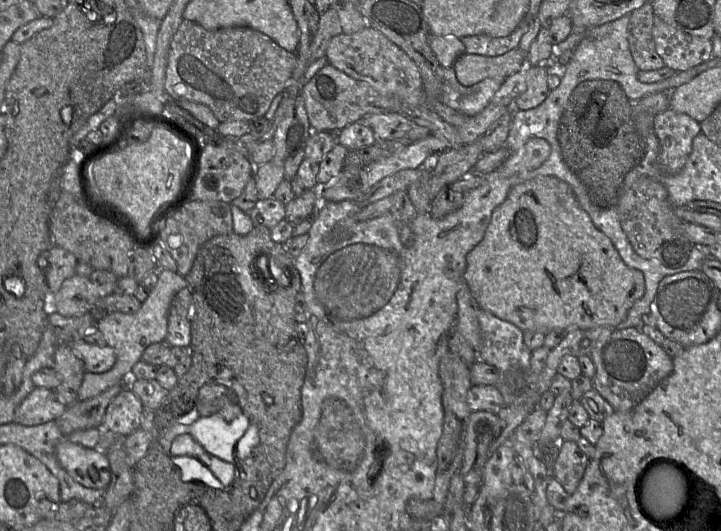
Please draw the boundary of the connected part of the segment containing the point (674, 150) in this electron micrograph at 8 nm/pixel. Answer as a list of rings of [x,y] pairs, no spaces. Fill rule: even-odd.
[[[669,109],[654,115],[654,132],[659,142],[657,165],[667,174],[677,174],[692,151],[692,141],[701,133],[698,121]]]

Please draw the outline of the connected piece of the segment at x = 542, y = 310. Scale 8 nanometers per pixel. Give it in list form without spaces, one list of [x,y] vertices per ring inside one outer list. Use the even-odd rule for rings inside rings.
[[[552,176],[536,177],[514,186],[506,200],[493,211],[483,240],[467,255],[466,262],[464,281],[480,310],[510,322],[522,331],[532,330],[546,334],[552,330],[566,332],[576,328],[585,330],[598,327],[615,328],[626,319],[629,310],[645,294],[644,274],[625,264],[610,238],[595,227],[590,216],[581,208],[571,187]]]

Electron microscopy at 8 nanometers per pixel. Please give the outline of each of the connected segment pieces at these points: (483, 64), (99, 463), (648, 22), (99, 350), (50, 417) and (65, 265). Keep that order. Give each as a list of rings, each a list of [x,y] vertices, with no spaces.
[[[520,47],[499,56],[465,53],[454,63],[457,80],[464,86],[472,86],[486,78],[507,79],[524,65],[525,53]]]
[[[64,441],[56,447],[61,466],[79,484],[90,489],[106,489],[111,482],[109,460],[100,449]]]
[[[651,2],[634,10],[627,25],[629,49],[639,70],[651,71],[665,67],[655,49],[652,37],[654,11]]]
[[[85,341],[74,342],[70,345],[74,354],[83,362],[87,372],[107,372],[116,363],[116,351],[109,345],[100,347]]]
[[[35,387],[16,408],[13,422],[24,426],[56,422],[67,407],[58,400],[53,389]]]
[[[57,245],[40,254],[38,264],[44,269],[51,294],[55,294],[67,278],[76,274],[77,263],[77,258],[71,252]]]

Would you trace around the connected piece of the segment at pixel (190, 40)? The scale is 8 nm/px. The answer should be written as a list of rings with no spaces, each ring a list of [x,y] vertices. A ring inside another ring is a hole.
[[[183,19],[169,49],[165,91],[173,101],[192,101],[208,106],[221,122],[247,121],[264,117],[273,99],[287,88],[298,57],[279,46],[266,34],[248,27],[225,27],[207,30]]]

